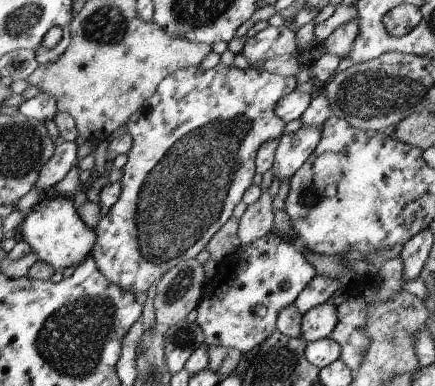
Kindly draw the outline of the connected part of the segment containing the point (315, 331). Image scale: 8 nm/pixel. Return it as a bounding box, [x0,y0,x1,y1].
[299,302,337,343]

